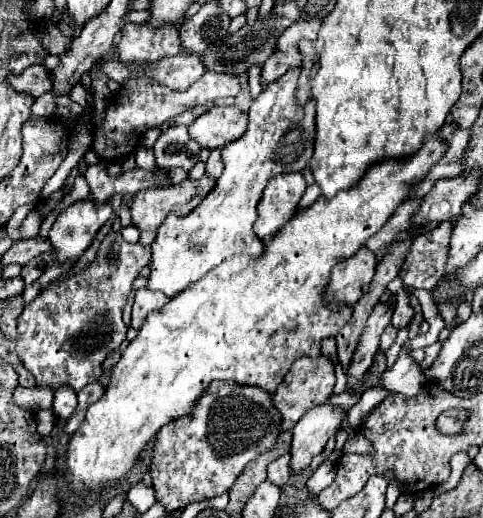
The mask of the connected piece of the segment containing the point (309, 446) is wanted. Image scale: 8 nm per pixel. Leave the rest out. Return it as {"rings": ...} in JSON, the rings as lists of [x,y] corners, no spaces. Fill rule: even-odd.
{"rings":[[[329,402],[311,408],[293,428],[291,444],[291,470],[299,472],[309,466],[311,458],[321,454],[327,440],[335,436],[341,422],[345,420],[347,410],[333,406]]]}

